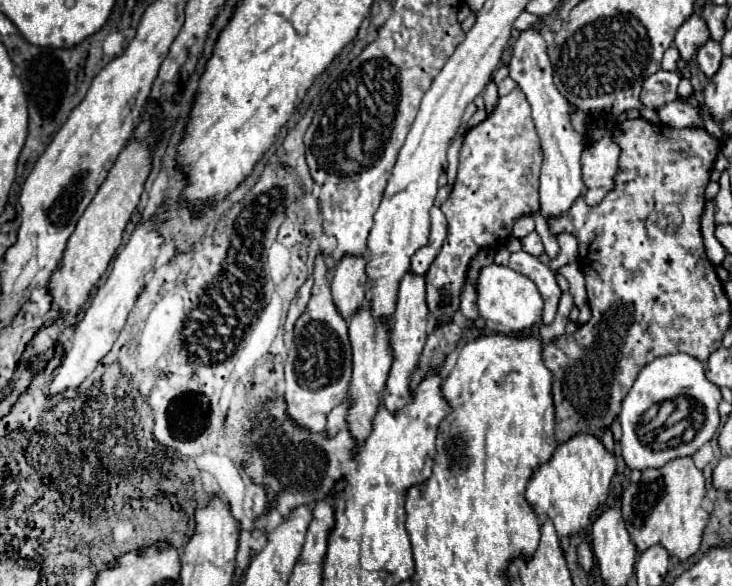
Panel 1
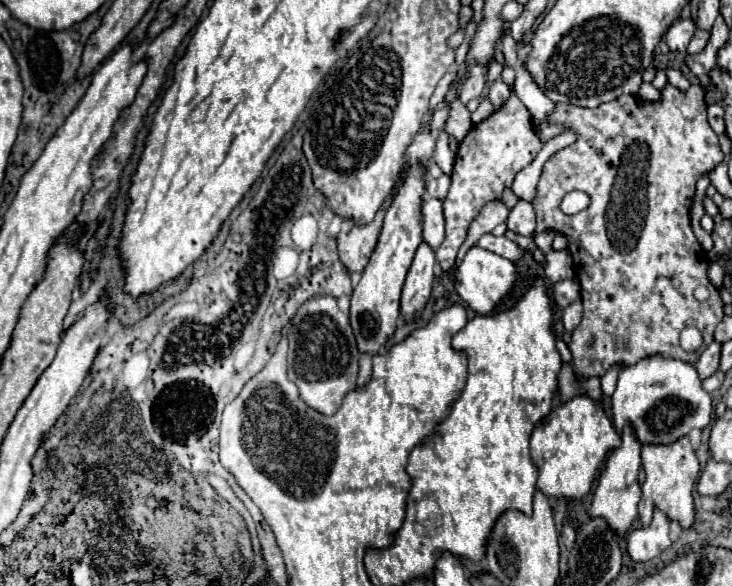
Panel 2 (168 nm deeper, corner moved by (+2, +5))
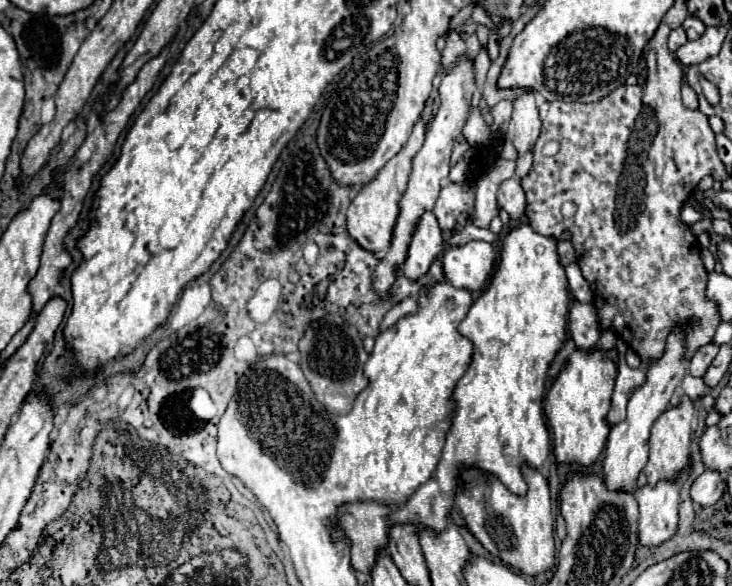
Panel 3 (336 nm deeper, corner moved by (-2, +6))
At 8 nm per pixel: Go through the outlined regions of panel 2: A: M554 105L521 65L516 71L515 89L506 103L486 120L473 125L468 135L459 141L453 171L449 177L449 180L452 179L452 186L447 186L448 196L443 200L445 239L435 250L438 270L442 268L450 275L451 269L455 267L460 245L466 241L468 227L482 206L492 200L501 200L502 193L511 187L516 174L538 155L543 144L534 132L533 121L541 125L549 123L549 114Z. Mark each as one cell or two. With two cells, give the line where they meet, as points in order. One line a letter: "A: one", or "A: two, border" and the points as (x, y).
A: two, border (513, 90), (523, 105), (533, 120)

